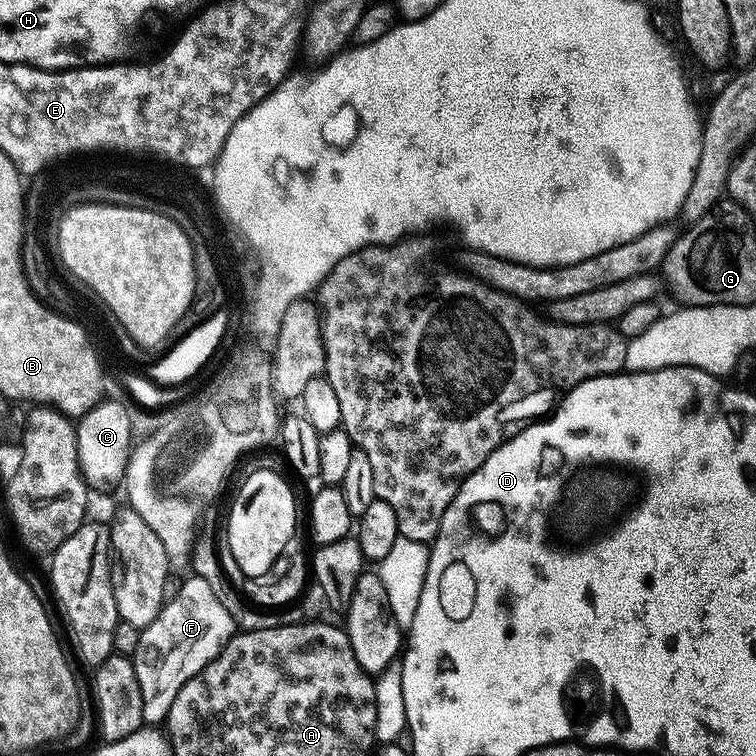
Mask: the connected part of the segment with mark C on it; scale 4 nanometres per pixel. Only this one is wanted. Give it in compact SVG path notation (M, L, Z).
M101 399L85 416L75 421L80 477L93 493L108 492L111 488L119 489L123 485L124 473L130 467L128 455L134 445L127 405L108 399Z

